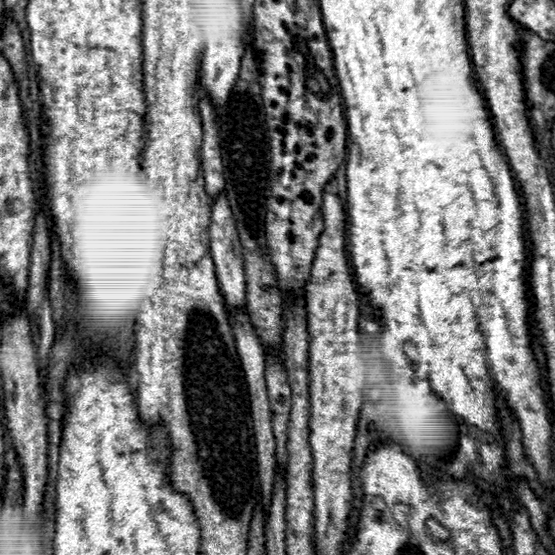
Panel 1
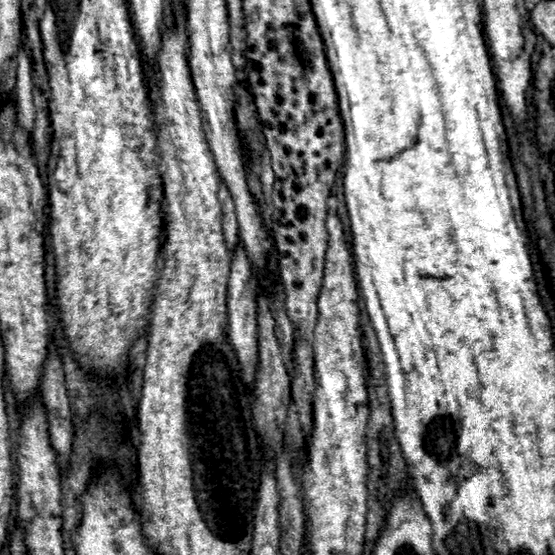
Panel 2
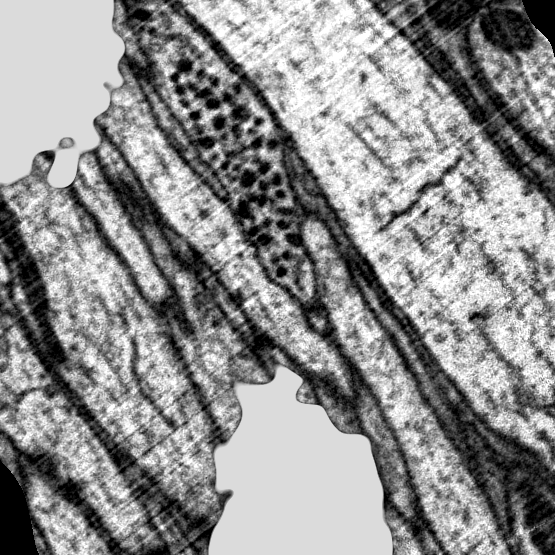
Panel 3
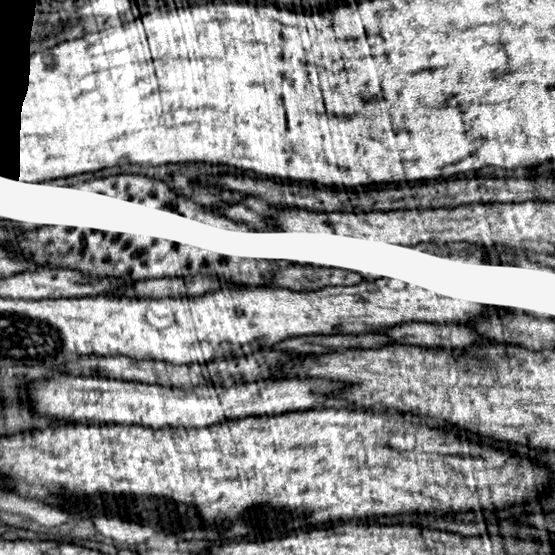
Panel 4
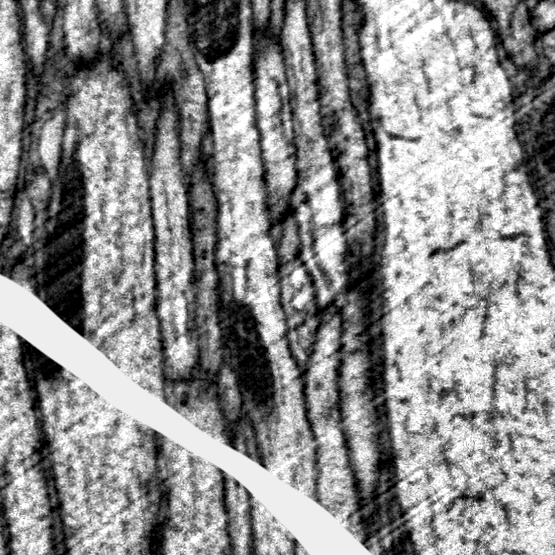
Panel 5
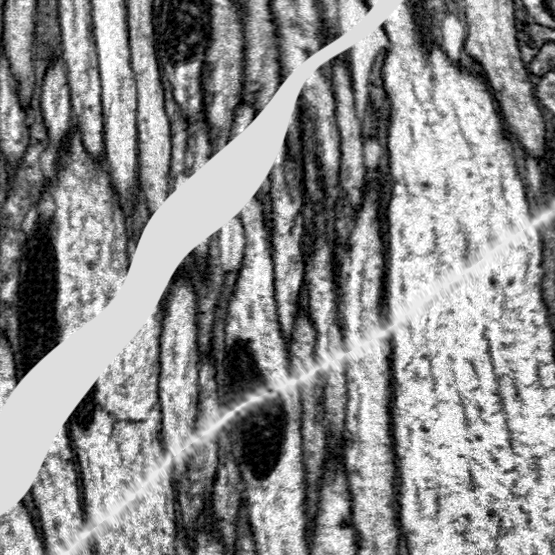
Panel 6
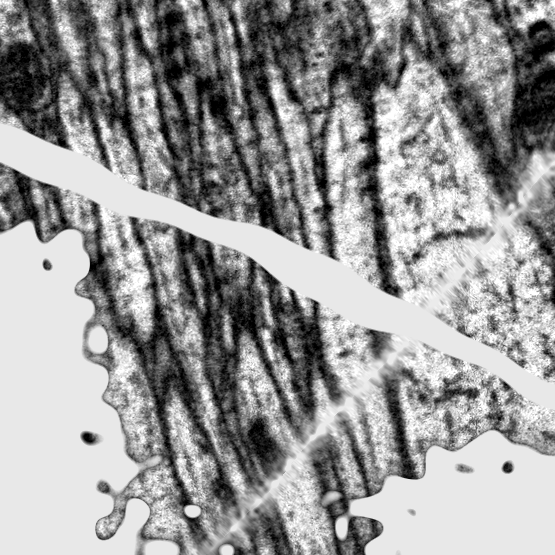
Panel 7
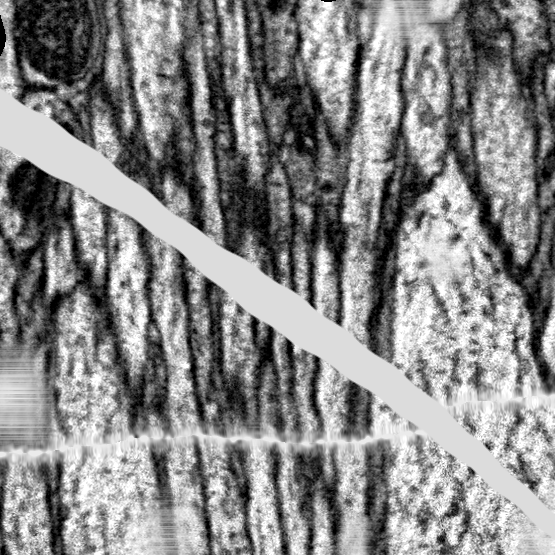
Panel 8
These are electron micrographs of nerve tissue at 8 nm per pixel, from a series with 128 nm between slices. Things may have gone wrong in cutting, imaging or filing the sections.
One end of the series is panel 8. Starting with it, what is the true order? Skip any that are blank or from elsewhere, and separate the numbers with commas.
8, 7, 6, 5, 4, 3, 2, 1

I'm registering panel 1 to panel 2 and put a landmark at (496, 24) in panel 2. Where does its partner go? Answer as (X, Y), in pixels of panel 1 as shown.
(479, 29)

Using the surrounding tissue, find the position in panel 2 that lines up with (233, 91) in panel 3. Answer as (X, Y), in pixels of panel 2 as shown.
(319, 95)

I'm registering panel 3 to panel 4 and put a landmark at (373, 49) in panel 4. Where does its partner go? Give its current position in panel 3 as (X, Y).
(519, 232)

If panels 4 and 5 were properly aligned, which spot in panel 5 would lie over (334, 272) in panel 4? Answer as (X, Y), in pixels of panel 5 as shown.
(308, 320)

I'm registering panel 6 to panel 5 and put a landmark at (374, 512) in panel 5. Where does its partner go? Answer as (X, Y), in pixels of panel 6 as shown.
(379, 529)

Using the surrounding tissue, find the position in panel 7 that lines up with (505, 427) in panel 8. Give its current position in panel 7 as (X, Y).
(512, 408)

